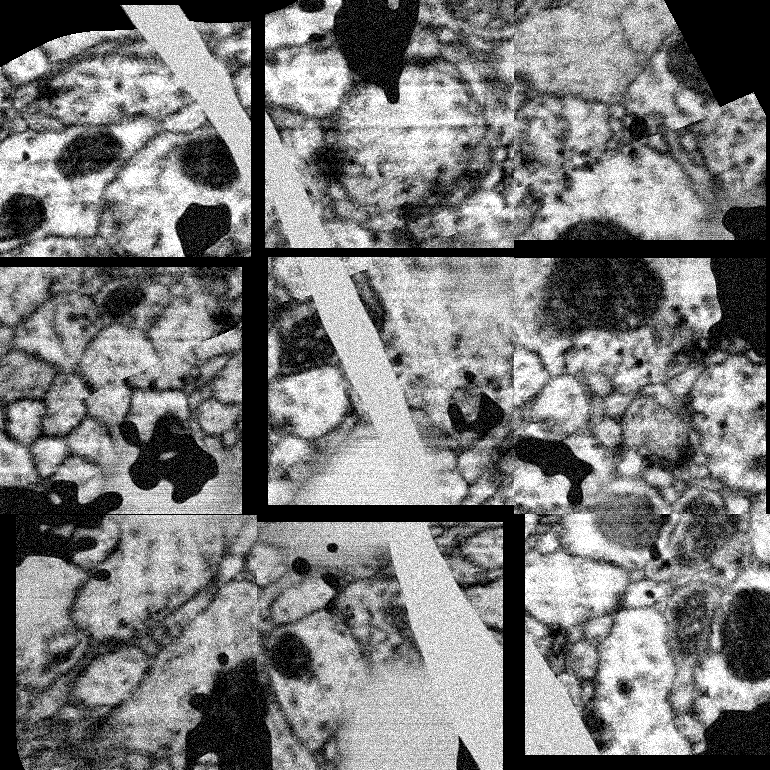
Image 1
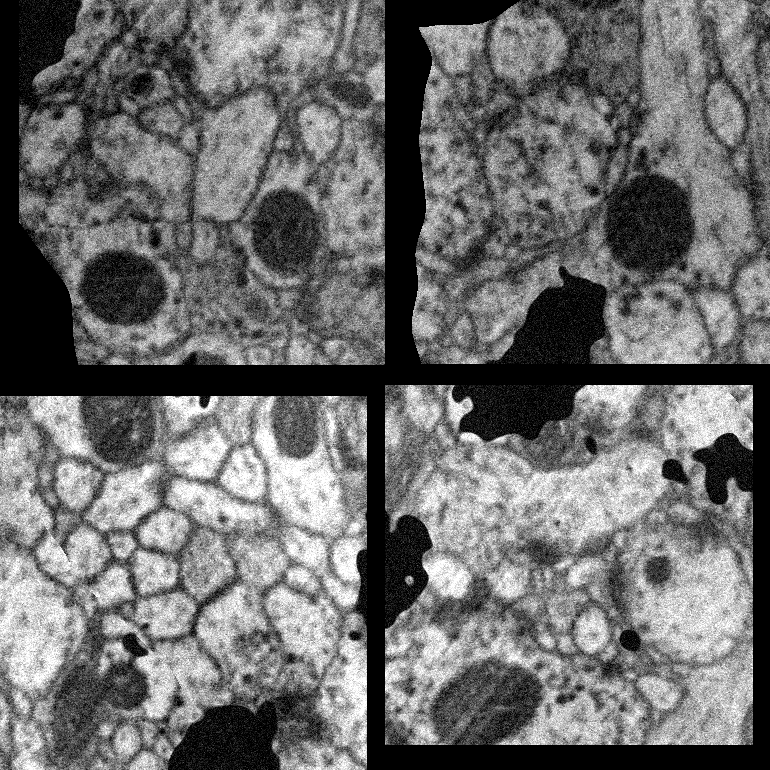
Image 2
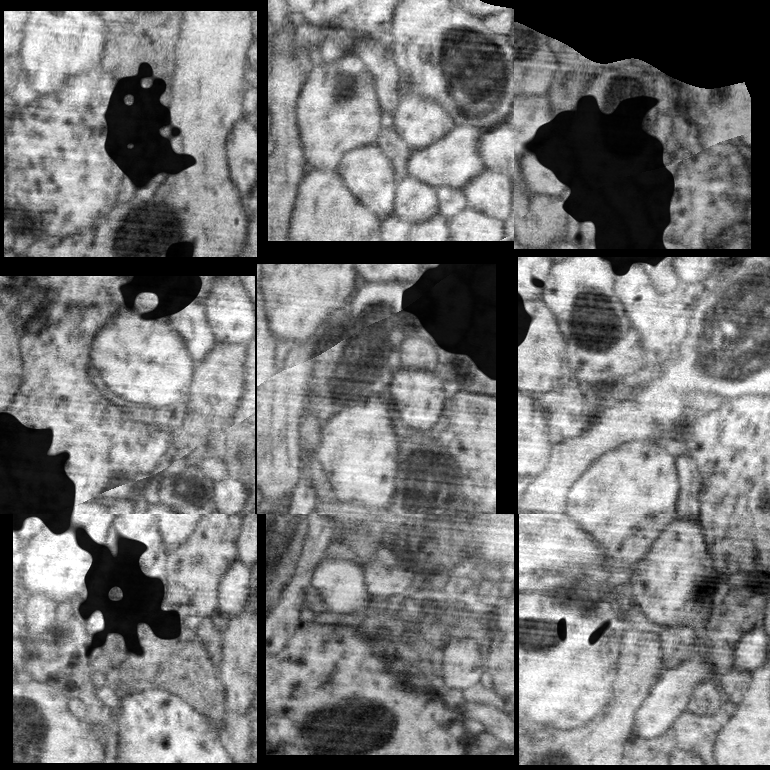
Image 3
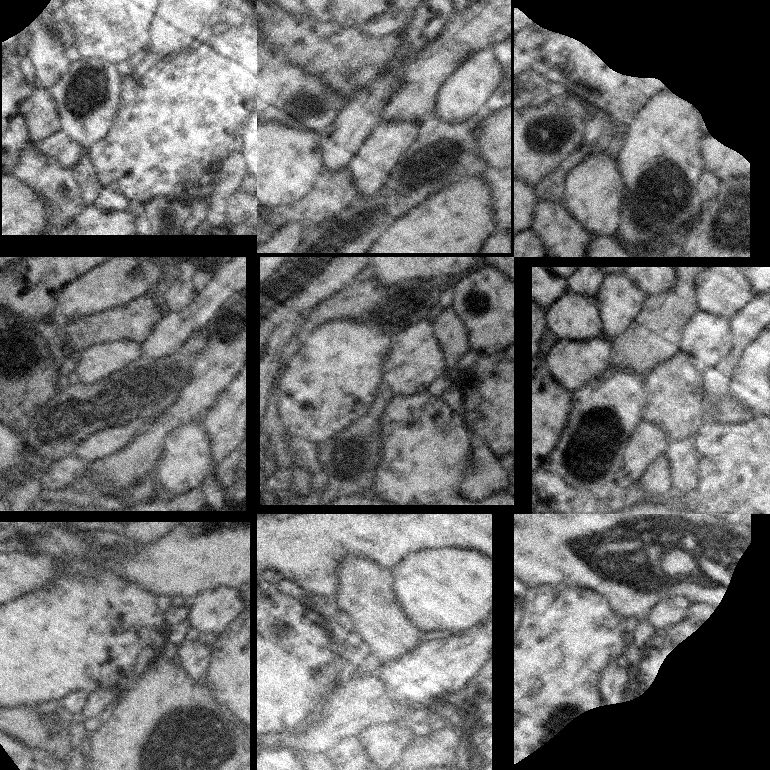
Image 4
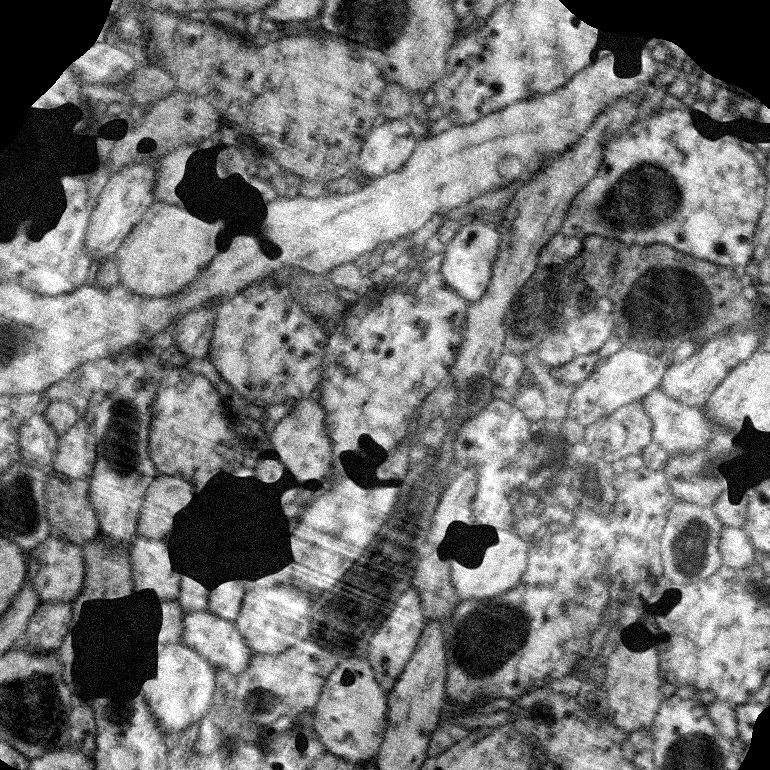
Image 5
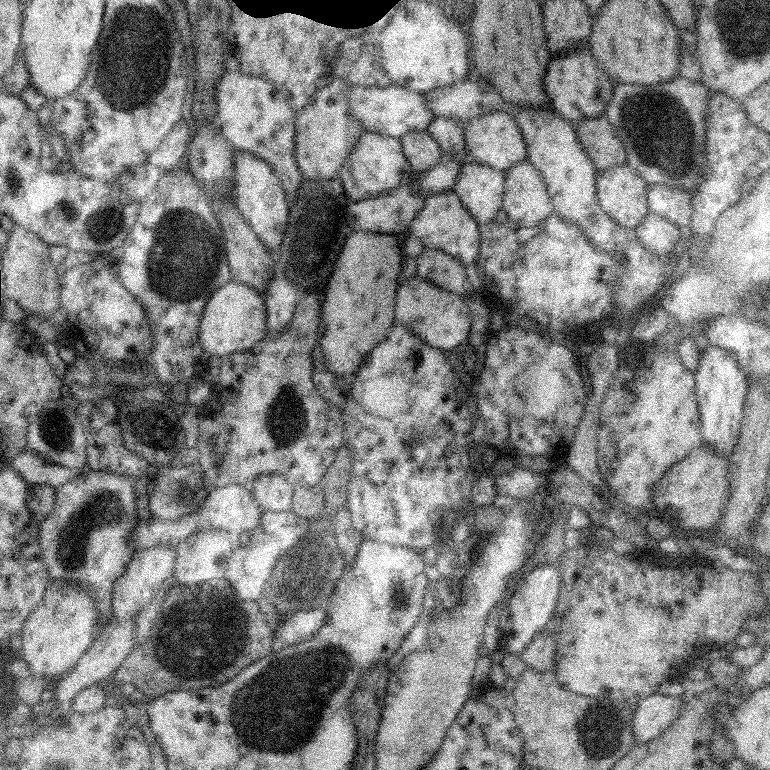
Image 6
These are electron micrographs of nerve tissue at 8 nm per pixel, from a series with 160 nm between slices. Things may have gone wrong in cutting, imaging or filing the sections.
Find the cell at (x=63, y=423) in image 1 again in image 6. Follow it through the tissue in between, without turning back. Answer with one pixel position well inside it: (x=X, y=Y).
(x=481, y=189)

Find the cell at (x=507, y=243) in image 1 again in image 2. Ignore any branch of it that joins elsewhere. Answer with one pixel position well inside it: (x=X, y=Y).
(x=511, y=582)

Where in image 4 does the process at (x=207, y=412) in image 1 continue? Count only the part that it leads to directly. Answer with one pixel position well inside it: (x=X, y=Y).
(x=448, y=329)

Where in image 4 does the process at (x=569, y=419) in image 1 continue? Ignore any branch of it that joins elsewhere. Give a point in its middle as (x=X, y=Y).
(x=98, y=362)

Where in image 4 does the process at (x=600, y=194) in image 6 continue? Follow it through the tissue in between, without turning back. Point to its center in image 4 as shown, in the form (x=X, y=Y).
(x=649, y=442)

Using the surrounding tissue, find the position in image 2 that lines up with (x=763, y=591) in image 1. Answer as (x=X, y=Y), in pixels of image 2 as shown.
(x=162, y=317)

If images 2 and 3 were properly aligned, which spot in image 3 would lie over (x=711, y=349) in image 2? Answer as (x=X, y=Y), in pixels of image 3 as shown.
(x=183, y=379)

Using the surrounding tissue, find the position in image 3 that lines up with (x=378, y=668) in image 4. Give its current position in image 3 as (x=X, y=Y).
(x=637, y=596)

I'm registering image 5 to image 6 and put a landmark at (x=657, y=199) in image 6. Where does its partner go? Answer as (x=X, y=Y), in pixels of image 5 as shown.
(x=54, y=439)

